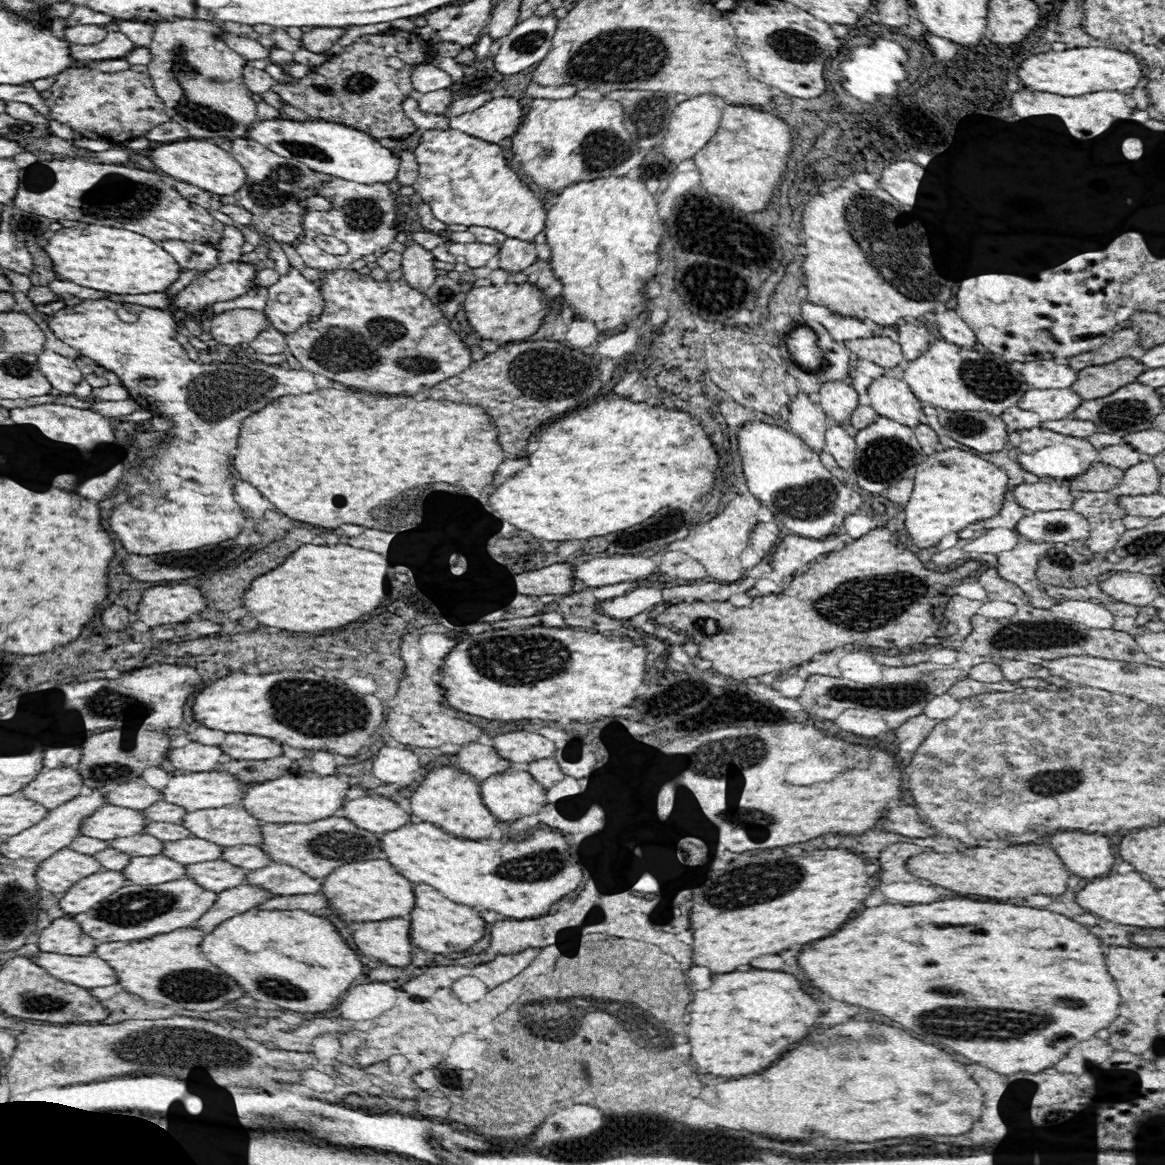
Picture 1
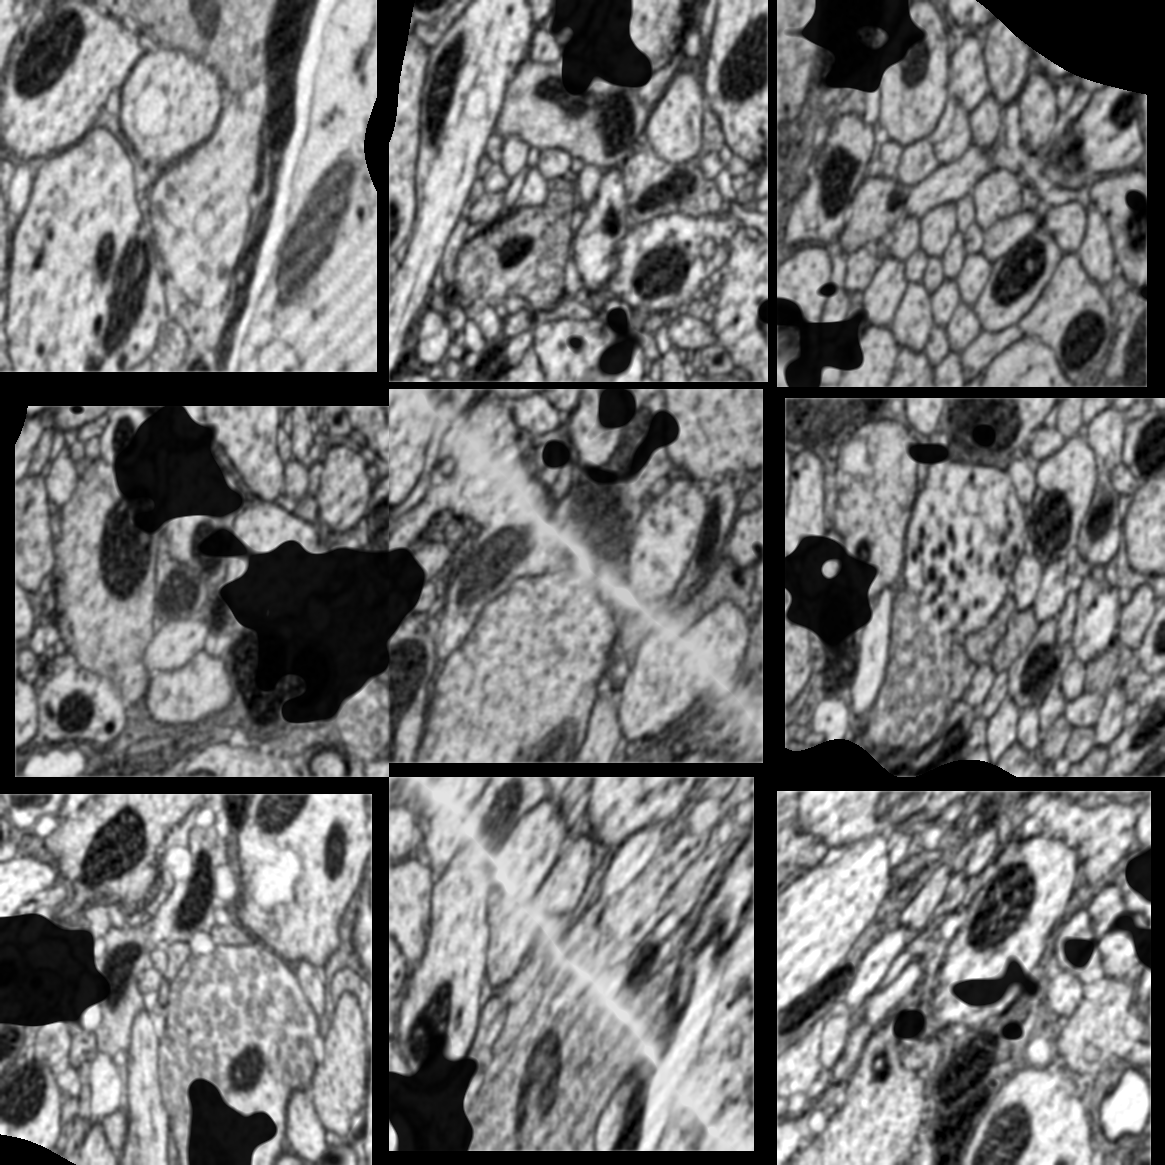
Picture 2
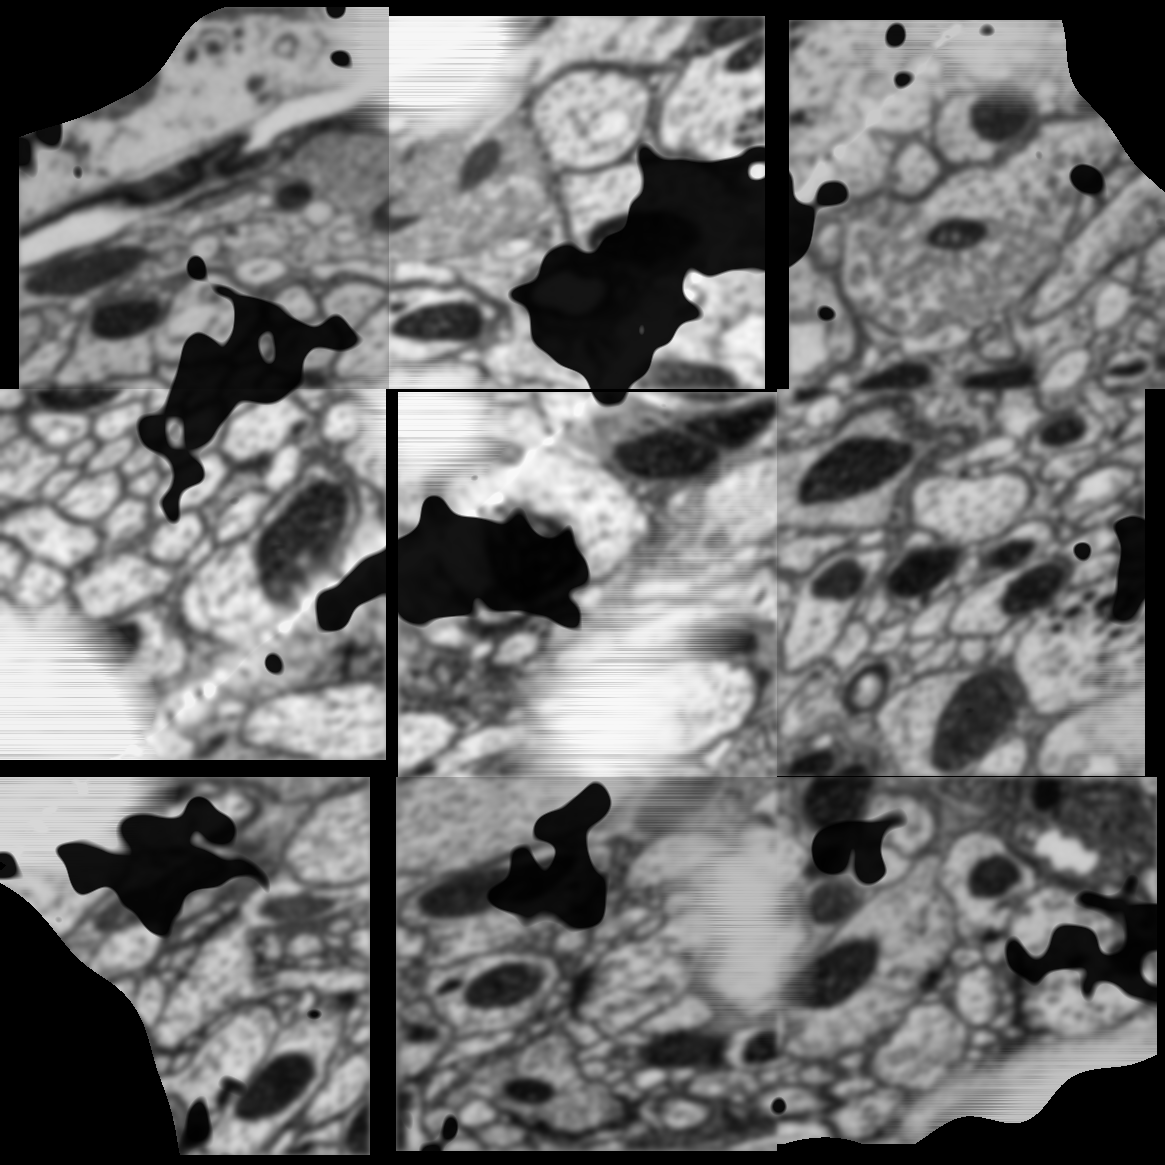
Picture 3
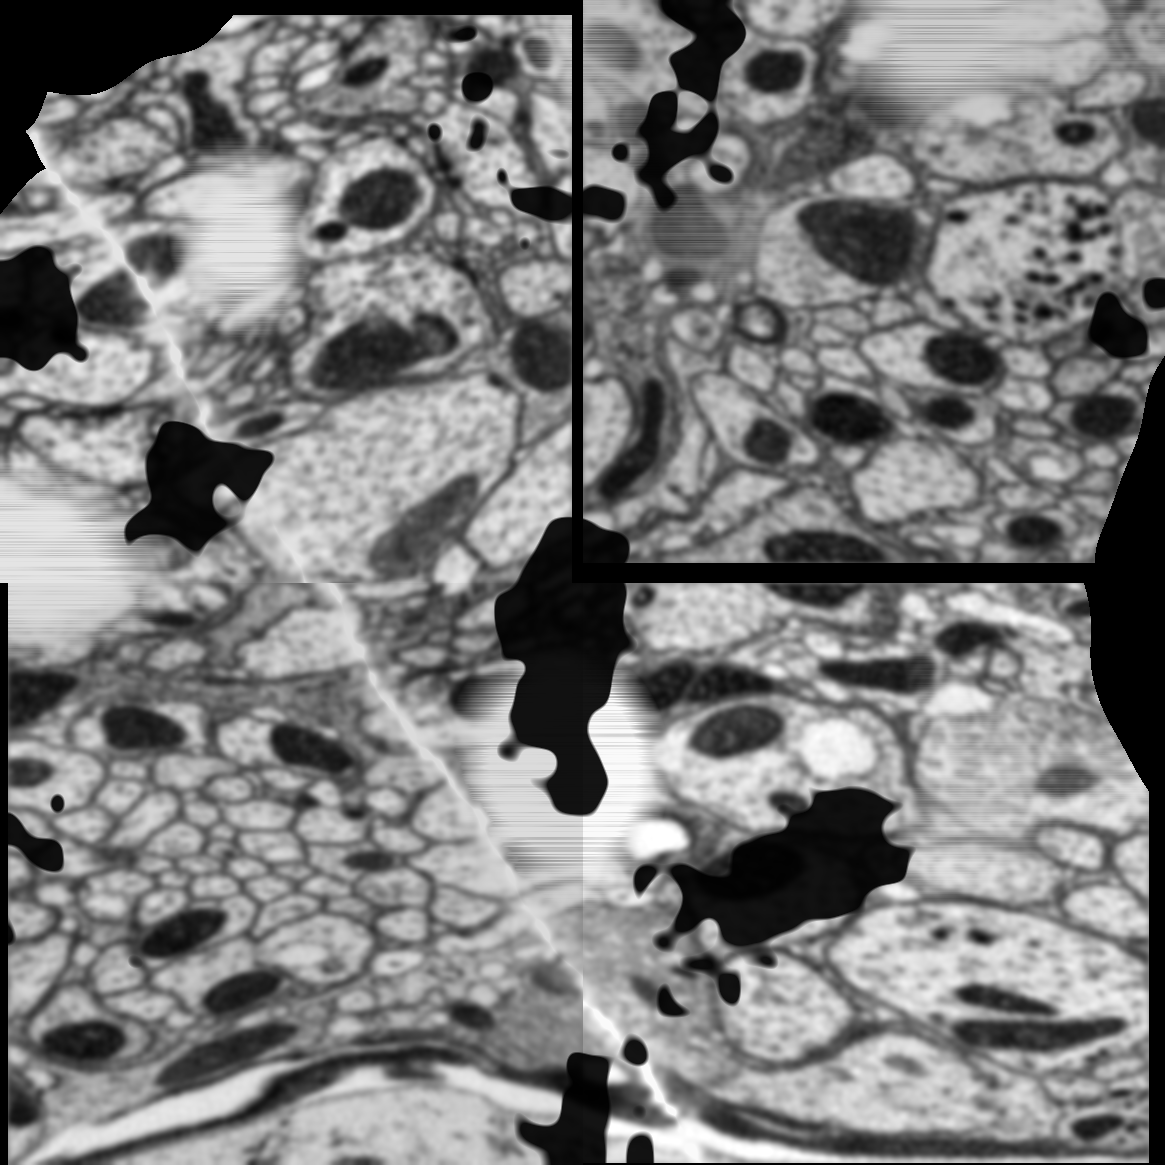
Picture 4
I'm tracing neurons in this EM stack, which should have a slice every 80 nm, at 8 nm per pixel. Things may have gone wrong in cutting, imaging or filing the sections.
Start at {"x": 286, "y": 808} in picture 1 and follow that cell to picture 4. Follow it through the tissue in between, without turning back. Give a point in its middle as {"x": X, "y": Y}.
{"x": 321, "y": 825}

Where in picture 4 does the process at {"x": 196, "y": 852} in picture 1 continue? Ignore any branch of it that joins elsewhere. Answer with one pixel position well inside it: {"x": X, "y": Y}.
{"x": 243, "y": 868}

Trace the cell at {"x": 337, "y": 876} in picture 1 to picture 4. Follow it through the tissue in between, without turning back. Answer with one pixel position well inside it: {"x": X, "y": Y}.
{"x": 401, "y": 888}

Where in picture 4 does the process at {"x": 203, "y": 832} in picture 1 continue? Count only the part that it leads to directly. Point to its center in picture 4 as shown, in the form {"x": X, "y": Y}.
{"x": 284, "y": 847}

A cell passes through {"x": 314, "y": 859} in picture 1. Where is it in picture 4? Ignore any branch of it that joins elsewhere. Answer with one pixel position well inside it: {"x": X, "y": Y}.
{"x": 345, "y": 862}

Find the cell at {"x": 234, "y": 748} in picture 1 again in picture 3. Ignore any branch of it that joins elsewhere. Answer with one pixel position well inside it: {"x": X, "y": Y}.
{"x": 243, "y": 513}

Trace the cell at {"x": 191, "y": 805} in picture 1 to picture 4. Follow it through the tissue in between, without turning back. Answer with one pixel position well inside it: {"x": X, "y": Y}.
{"x": 260, "y": 814}

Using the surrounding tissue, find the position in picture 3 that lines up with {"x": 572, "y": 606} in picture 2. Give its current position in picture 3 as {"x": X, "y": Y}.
{"x": 314, "y": 831}

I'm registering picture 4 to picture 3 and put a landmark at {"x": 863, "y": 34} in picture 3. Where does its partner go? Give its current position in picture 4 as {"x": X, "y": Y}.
{"x": 1105, "y": 991}

